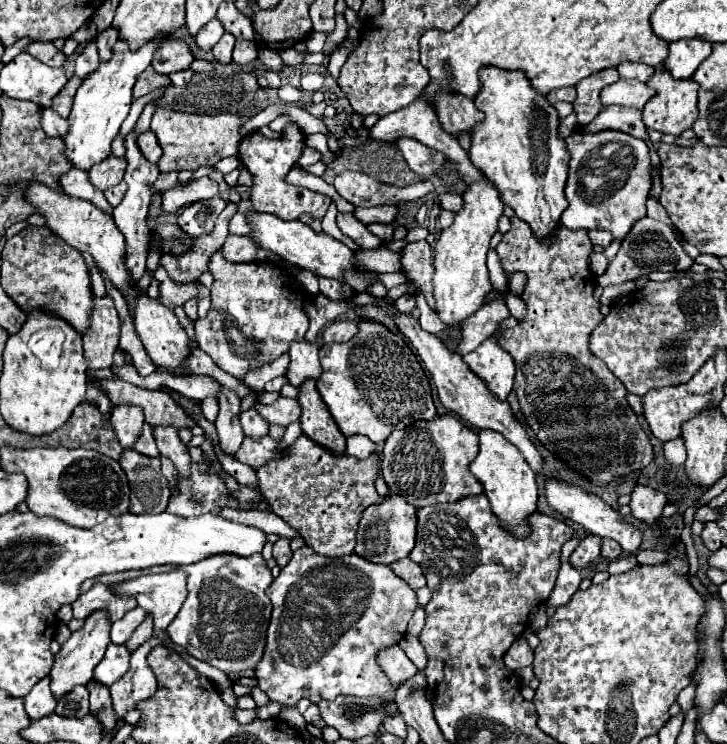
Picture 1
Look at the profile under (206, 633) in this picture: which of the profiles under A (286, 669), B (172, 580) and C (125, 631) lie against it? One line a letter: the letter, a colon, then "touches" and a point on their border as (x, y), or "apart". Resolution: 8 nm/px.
A: touches (268, 623)
B: touches (186, 597)
C: apart

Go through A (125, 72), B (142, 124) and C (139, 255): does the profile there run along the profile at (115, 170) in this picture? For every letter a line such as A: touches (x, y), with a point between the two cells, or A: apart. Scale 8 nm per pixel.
A: touches (97, 162)
B: apart
C: touches (125, 168)

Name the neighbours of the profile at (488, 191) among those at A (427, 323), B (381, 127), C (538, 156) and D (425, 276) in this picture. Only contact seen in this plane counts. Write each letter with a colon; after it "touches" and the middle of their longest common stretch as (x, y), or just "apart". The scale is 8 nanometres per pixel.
A: touches (443, 321)
B: touches (476, 180)
C: touches (498, 190)
D: touches (432, 277)

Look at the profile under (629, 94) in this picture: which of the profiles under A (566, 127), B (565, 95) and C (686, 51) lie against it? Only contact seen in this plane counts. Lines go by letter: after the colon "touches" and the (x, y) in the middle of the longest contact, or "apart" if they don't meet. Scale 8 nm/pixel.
A: apart
B: apart
C: apart

